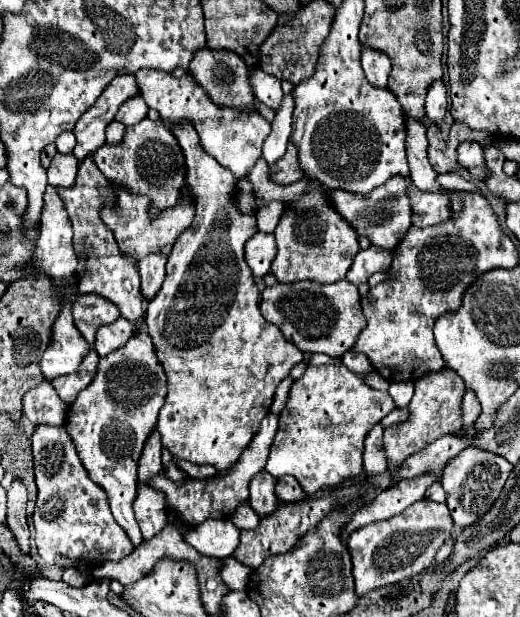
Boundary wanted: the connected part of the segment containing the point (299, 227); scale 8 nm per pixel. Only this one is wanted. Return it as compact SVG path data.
M308 180L308 192L300 200L286 202L288 212L282 214L274 230L278 254L272 262L272 274L278 282L312 280L332 284L346 276L354 256L360 252L356 230L328 204L328 190L318 180Z

